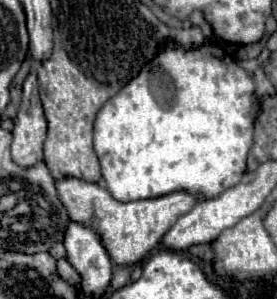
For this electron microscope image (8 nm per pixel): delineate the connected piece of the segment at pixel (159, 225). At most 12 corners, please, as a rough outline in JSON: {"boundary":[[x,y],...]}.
{"boundary":[[59,180],[71,222],[117,266],[141,262],[197,204],[183,192],[123,204]]}

